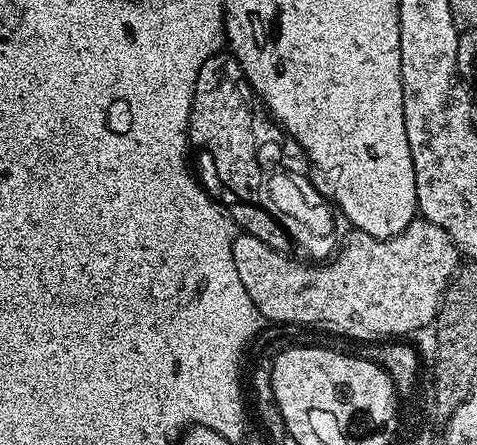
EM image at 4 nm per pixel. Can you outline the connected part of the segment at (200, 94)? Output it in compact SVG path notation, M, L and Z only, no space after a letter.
M231 52L215 53L202 63L194 87L188 139L194 150L198 180L212 198L223 203L227 197L232 197L232 193L228 193L228 185L232 185L232 165L240 165L244 153L256 153L256 141L264 137L264 121L269 116L264 102L256 96Z

